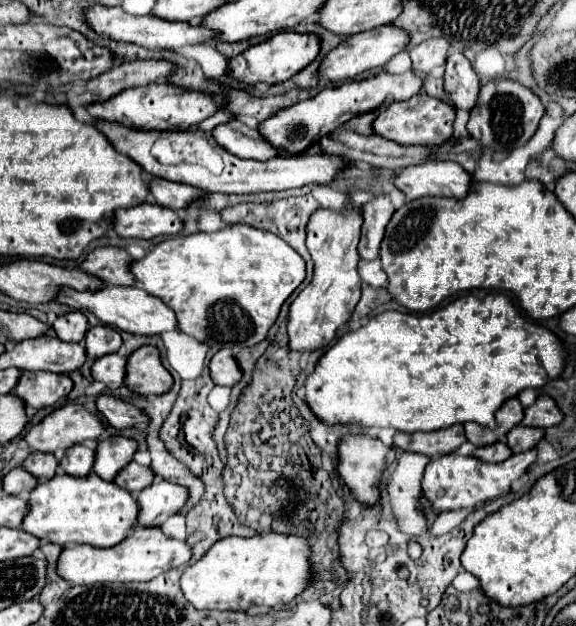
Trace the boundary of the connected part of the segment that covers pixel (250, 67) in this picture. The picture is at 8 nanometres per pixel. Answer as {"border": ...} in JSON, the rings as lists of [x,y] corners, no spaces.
{"border":[[[279,31],[271,39],[257,43],[243,51],[241,55],[233,57],[229,61],[229,73],[249,85],[255,83],[279,83],[285,79],[291,79],[297,71],[307,67],[315,61],[317,53],[321,49],[321,39],[315,33],[295,33],[295,31]]]}

